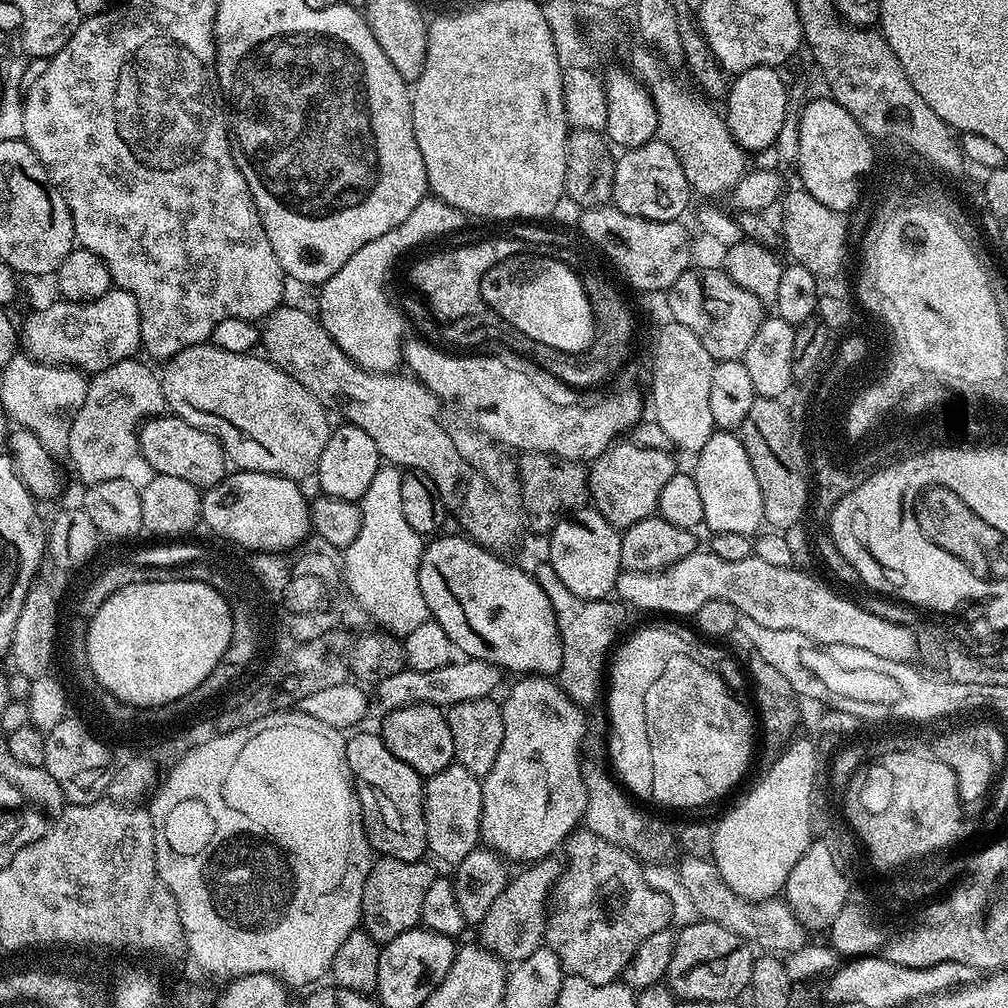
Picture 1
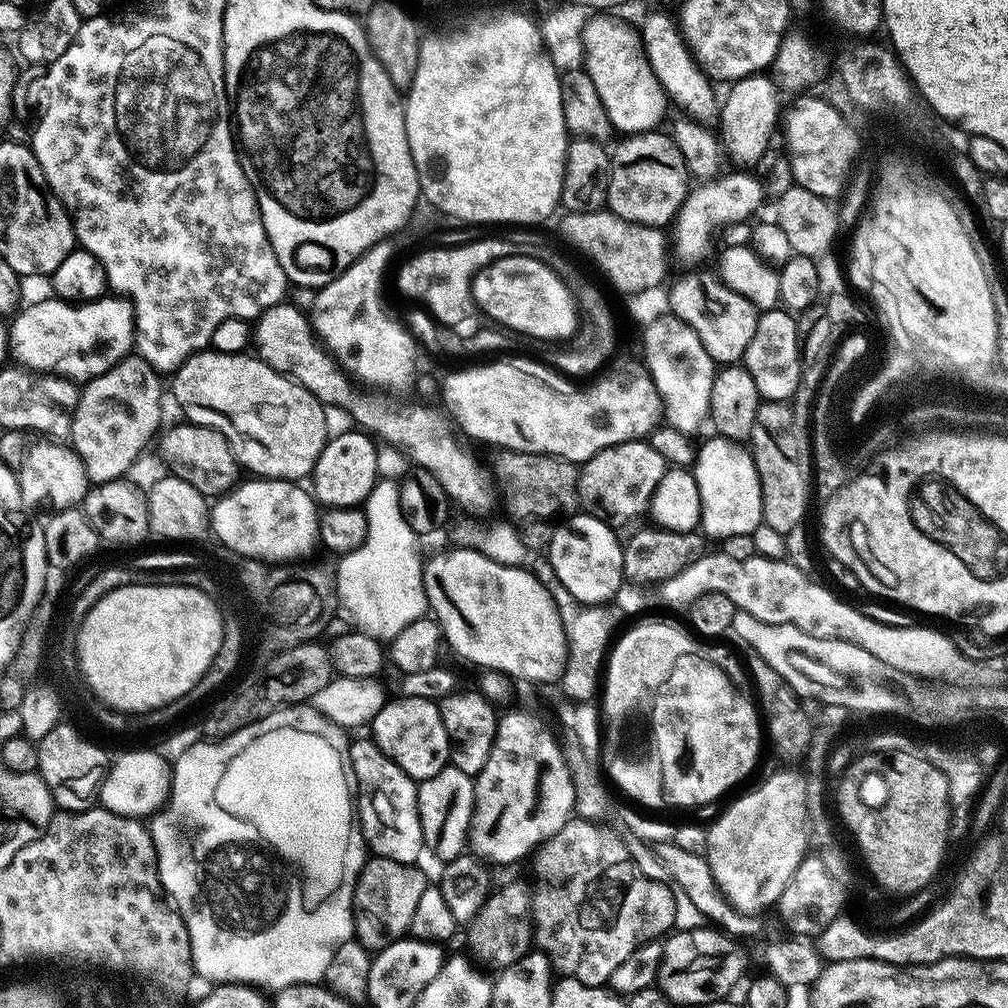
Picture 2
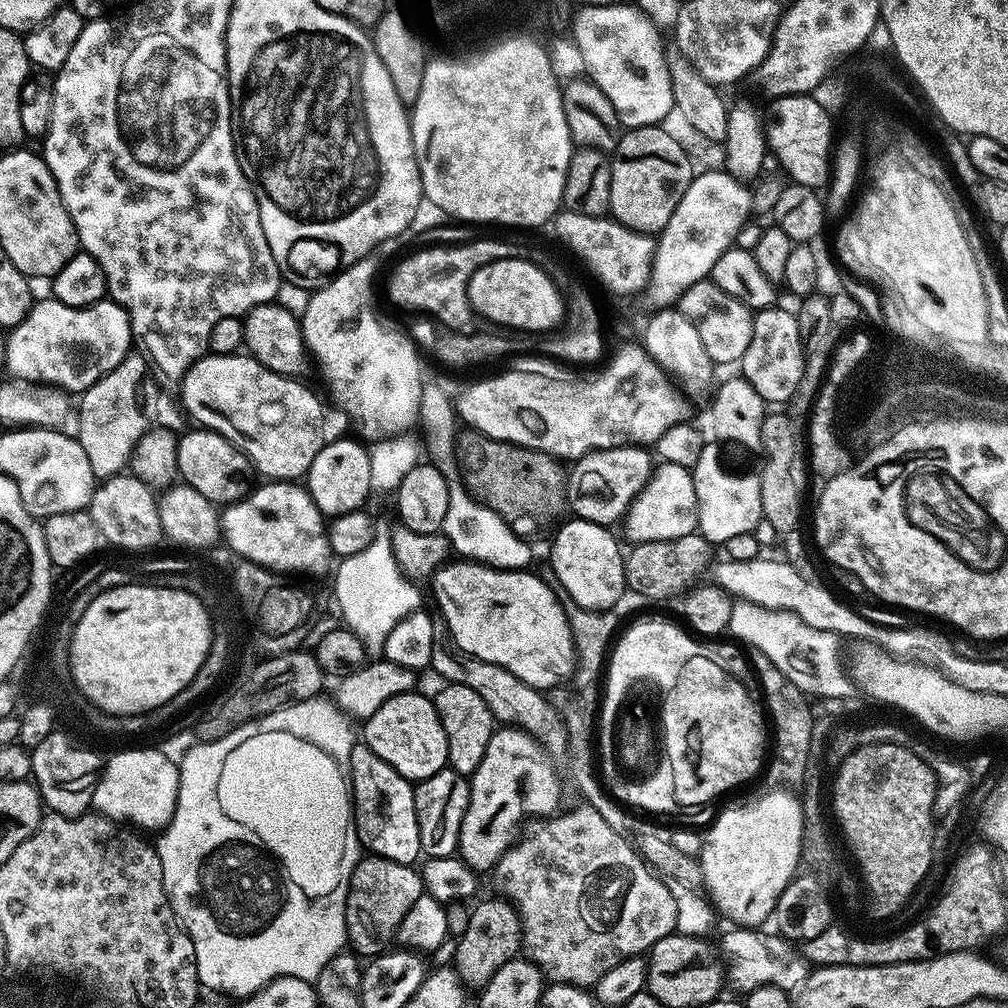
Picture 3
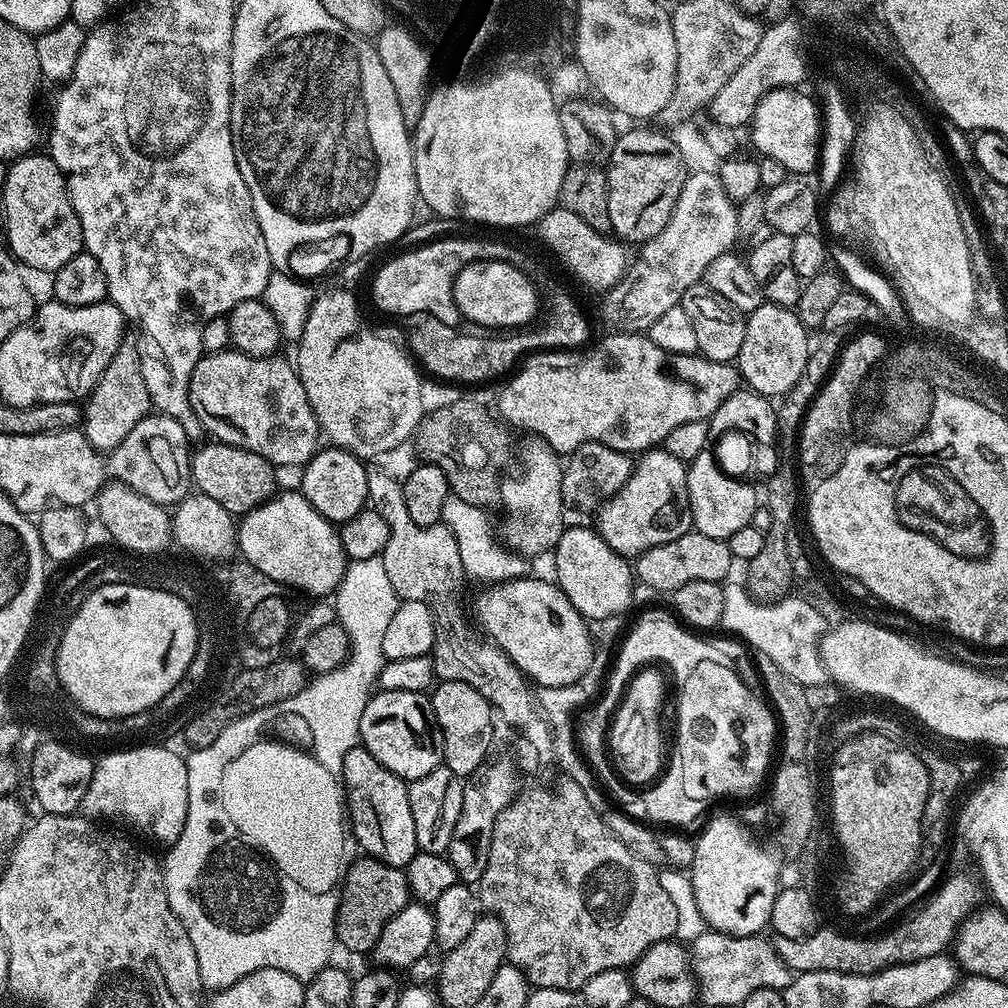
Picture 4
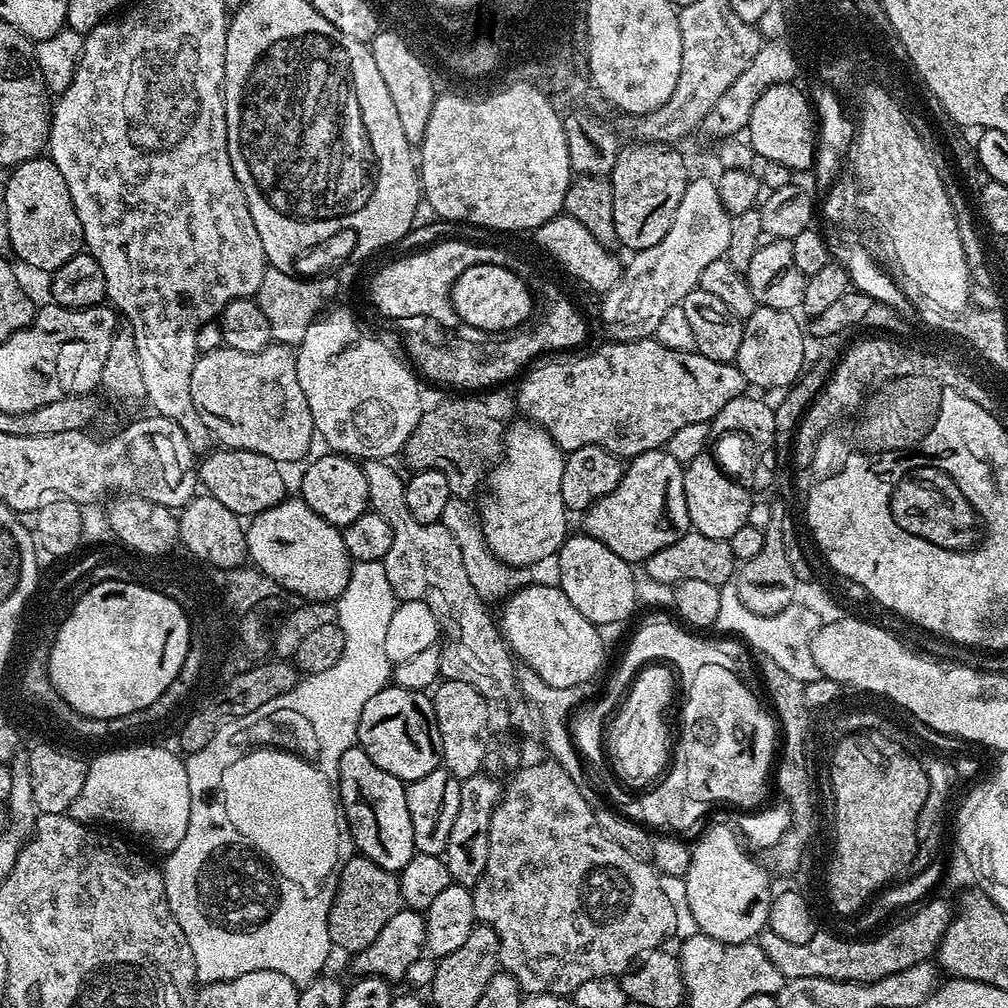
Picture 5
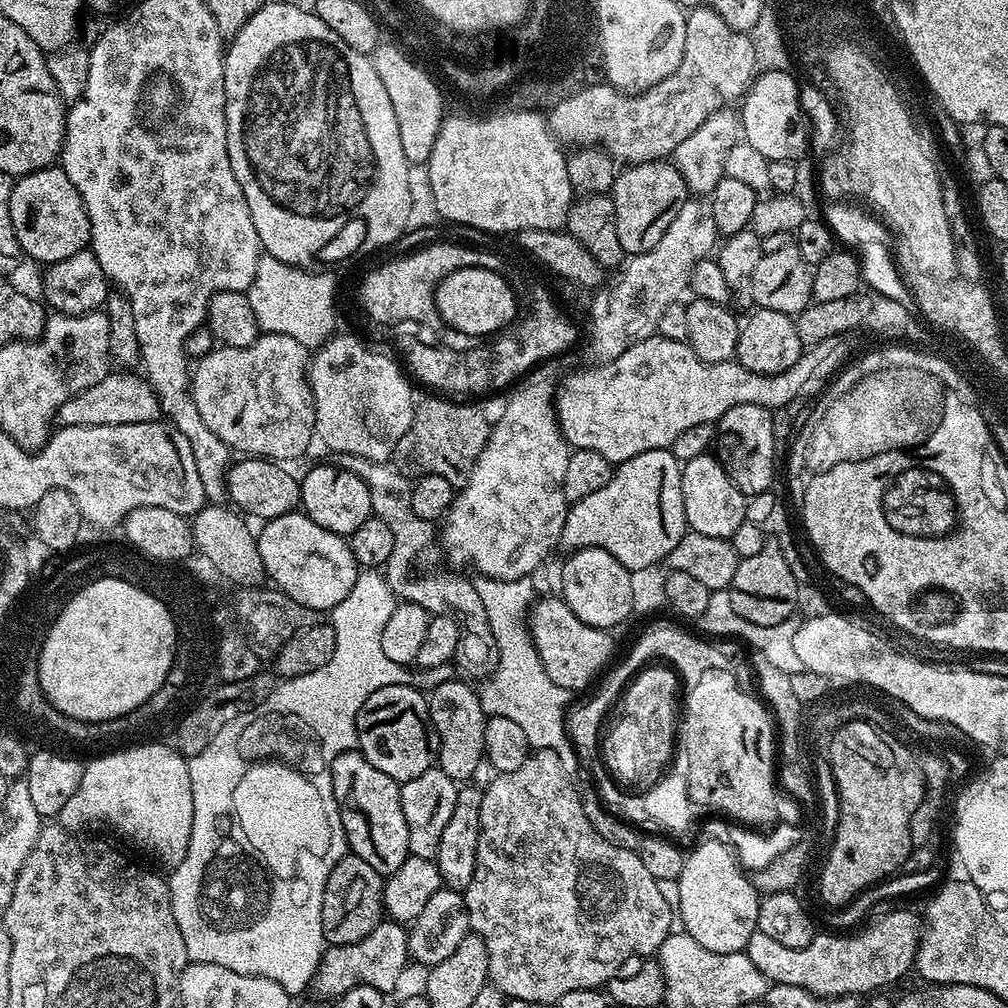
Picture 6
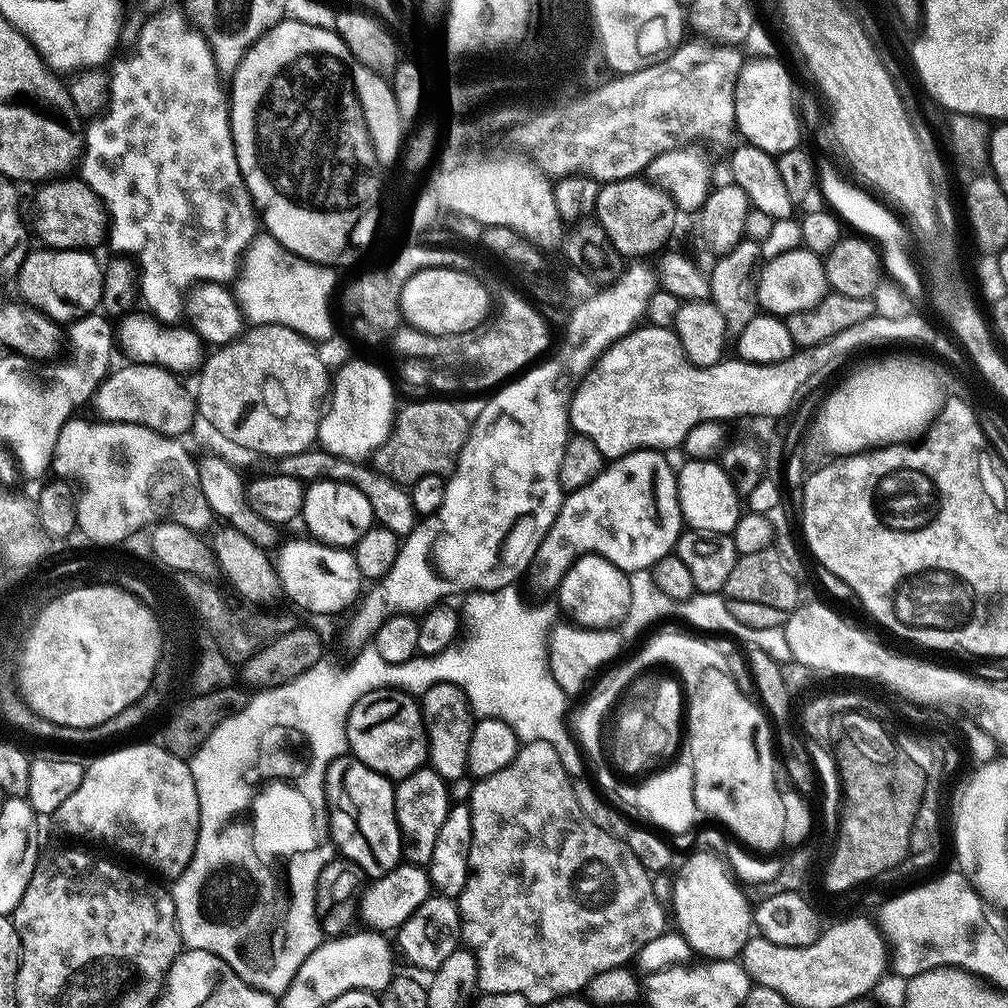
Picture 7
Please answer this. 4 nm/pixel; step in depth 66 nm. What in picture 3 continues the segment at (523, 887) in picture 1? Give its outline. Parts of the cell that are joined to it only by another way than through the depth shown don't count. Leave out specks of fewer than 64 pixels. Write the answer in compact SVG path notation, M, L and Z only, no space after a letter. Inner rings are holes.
M503 898L484 900L475 909L469 911L469 925L458 936L456 944L456 964L454 971L460 983L468 990L485 988L498 966L517 959L522 948L522 933L516 909Z

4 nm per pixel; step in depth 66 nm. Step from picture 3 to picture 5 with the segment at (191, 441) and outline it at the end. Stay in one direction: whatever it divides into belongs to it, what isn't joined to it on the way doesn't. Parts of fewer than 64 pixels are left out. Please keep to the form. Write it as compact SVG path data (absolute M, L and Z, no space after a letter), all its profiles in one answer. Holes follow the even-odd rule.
M221 447L203 457L198 464L198 480L203 491L214 497L226 510L241 518L251 518L281 504L286 498L281 465L250 450Z

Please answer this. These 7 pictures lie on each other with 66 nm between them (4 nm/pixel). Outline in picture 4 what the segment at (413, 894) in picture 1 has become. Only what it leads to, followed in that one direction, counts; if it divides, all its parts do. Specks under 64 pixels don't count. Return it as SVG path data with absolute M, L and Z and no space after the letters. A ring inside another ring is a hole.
M367 854L351 861L348 872L344 875L344 883L340 885L340 905L336 911L336 938L339 947L344 947L348 952L371 953L378 938L382 938L382 930L386 930L386 922L390 922L390 918L397 916L409 903L408 873L404 868L395 868Z

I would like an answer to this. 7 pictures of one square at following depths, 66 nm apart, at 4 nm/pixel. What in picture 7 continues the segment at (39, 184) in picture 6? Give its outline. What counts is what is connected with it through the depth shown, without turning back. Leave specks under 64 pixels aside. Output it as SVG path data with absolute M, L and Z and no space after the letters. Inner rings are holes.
M53 178L47 182L41 183L39 185L40 188L37 190L36 193L32 196L32 224L30 220L30 232L32 235L32 232L34 235L37 236L38 239L40 239L39 243L43 245L43 247L46 248L78 248L81 250L92 250L95 249L95 244L99 242L101 243L101 240L105 237L106 234L106 213L103 208L103 205L101 204L100 200L97 199L95 194L92 193L92 191L87 188L83 182L83 180L79 178L73 178L73 180L68 180L69 178Z

